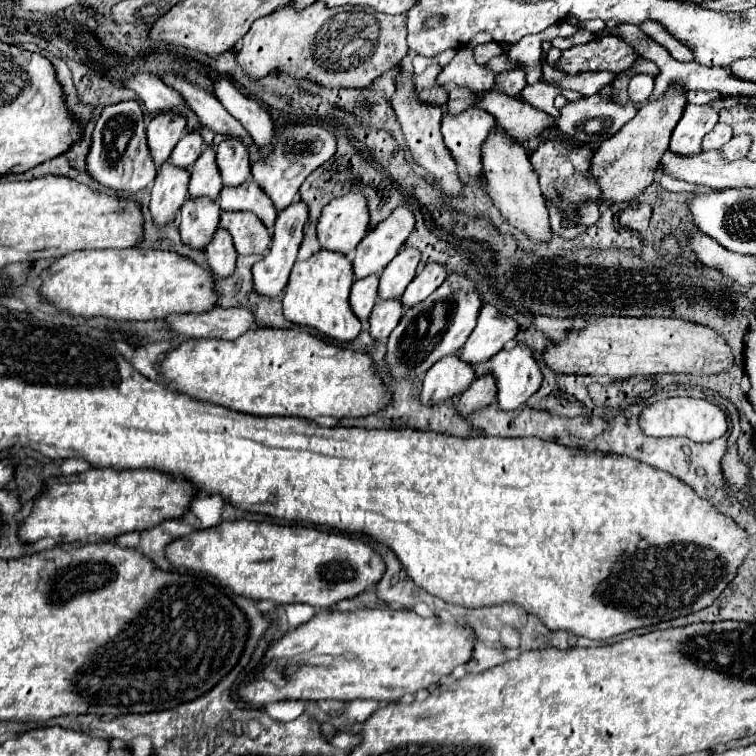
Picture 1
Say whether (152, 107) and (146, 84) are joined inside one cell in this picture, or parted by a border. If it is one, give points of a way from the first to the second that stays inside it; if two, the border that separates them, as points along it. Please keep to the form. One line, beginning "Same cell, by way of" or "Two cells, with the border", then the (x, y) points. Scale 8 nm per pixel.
Same cell, by way of (152, 96)

